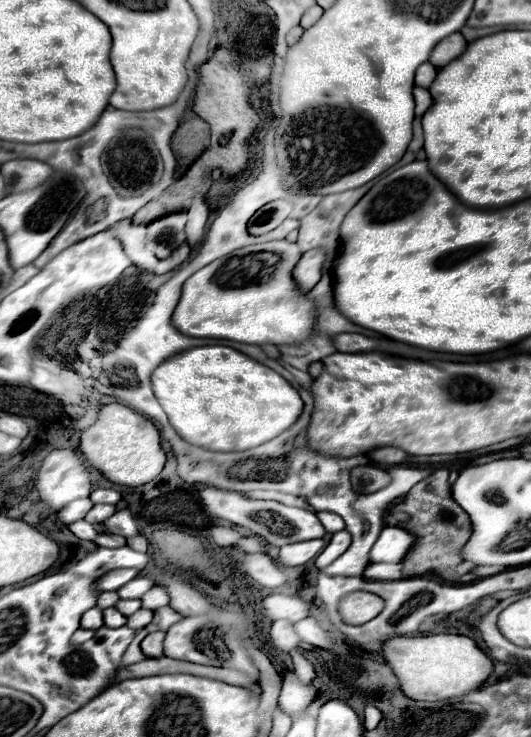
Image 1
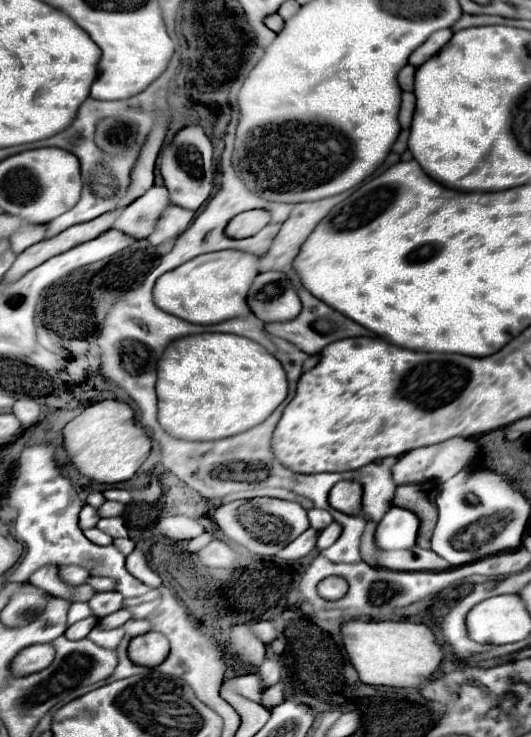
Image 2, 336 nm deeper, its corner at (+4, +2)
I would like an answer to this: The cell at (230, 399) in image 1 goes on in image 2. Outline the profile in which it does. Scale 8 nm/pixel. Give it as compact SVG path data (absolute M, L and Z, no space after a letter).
M194 334L194 336L186 336L186 338L178 338L174 342L170 342L170 346L164 350L162 354L162 366L158 362L158 382L156 382L156 392L158 392L158 422L160 426L174 438L180 440L220 440L220 438L230 438L236 434L242 434L258 424L262 424L288 396L288 380L286 380L286 372L282 368L282 364L268 354L260 344L236 336L236 334Z

